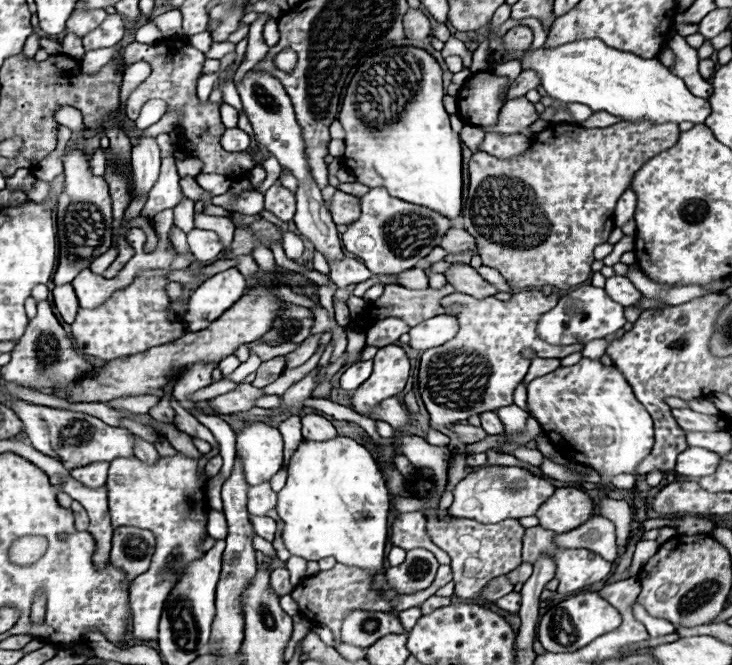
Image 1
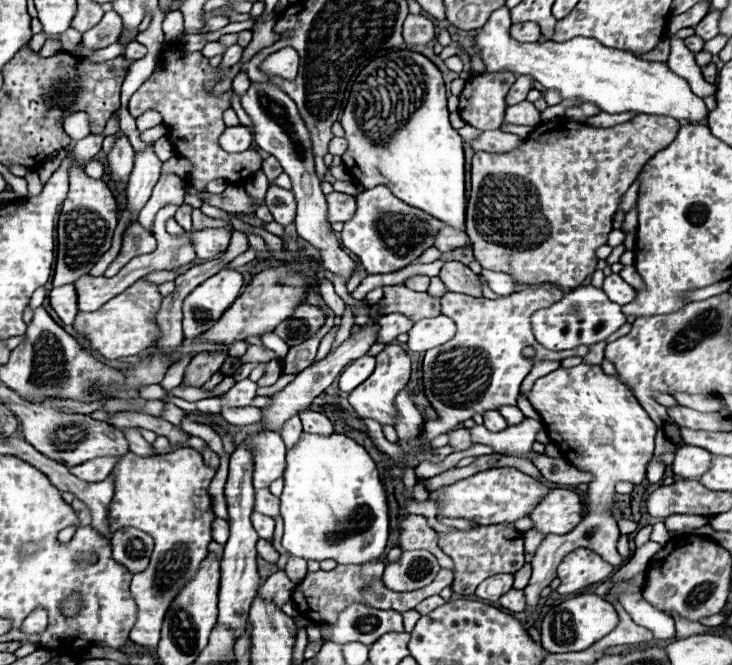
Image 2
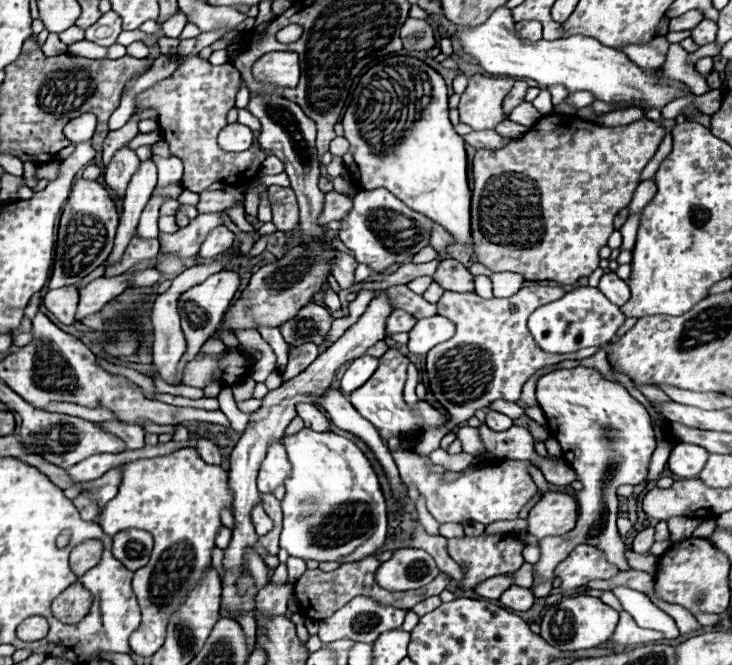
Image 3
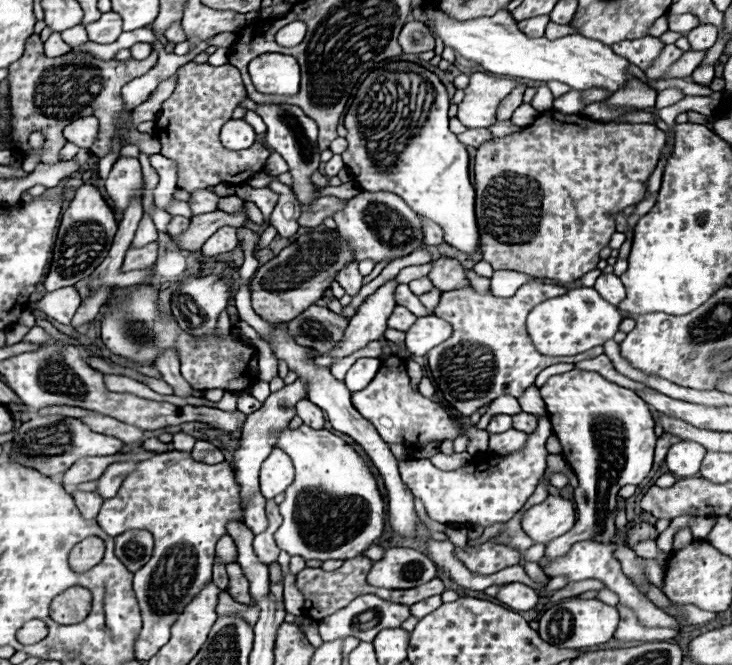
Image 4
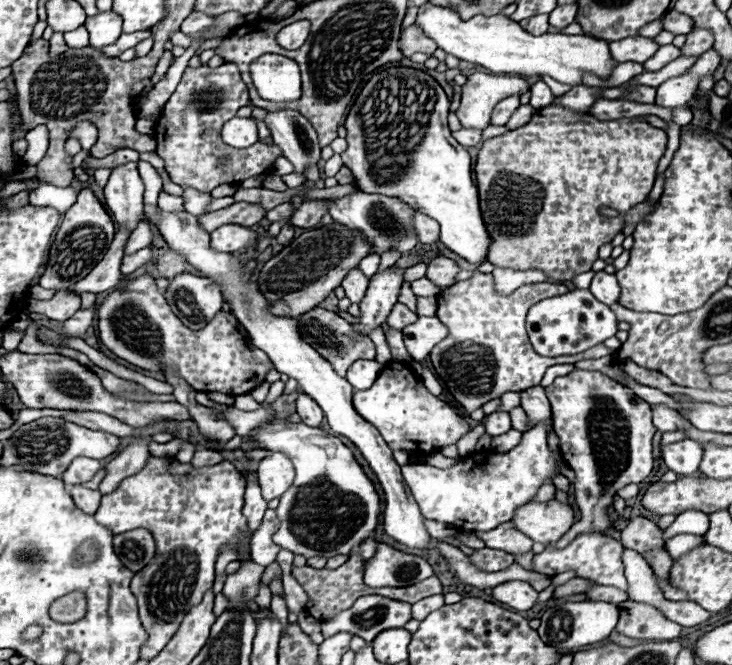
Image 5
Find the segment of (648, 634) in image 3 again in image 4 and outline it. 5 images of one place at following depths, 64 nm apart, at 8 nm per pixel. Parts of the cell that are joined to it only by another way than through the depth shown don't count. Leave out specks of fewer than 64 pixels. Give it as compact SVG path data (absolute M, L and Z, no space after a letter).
M618 604L617 610L620 615L620 621L617 626L614 638L624 640L624 642L654 642L654 640L670 640L672 631L674 636L678 635L674 628L666 628L666 630L640 630L640 621L637 614L630 608Z

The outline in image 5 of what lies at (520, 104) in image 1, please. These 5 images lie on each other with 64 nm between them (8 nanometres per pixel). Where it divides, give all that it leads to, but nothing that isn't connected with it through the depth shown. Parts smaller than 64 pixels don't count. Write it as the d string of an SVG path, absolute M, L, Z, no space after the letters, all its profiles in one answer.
M526 104L526 106L518 106L518 110L512 114L512 118L508 120L508 124L506 124L506 128L510 128L510 130L514 130L514 128L520 128L520 126L524 126L530 118L532 118L532 112L534 112L534 108L530 106L530 104Z

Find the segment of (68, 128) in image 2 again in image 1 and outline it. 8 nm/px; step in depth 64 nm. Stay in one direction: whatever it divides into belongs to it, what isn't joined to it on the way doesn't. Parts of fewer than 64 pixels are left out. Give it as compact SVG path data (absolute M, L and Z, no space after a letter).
M60 108L60 110L56 112L56 120L58 120L62 126L68 126L72 132L84 130L82 112L76 110L76 108Z

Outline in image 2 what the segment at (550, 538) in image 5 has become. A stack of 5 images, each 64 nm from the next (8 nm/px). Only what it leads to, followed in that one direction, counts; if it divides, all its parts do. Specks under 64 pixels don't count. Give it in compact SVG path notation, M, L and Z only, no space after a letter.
M550 490L532 510L530 518L534 530L542 534L566 534L582 520L582 514L582 496L570 490Z

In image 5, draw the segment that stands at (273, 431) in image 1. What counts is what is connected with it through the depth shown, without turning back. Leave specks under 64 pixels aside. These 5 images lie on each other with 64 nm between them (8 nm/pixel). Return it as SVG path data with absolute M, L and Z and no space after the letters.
M270 454L264 460L260 460L256 474L264 500L280 498L294 480L292 462L280 454Z

